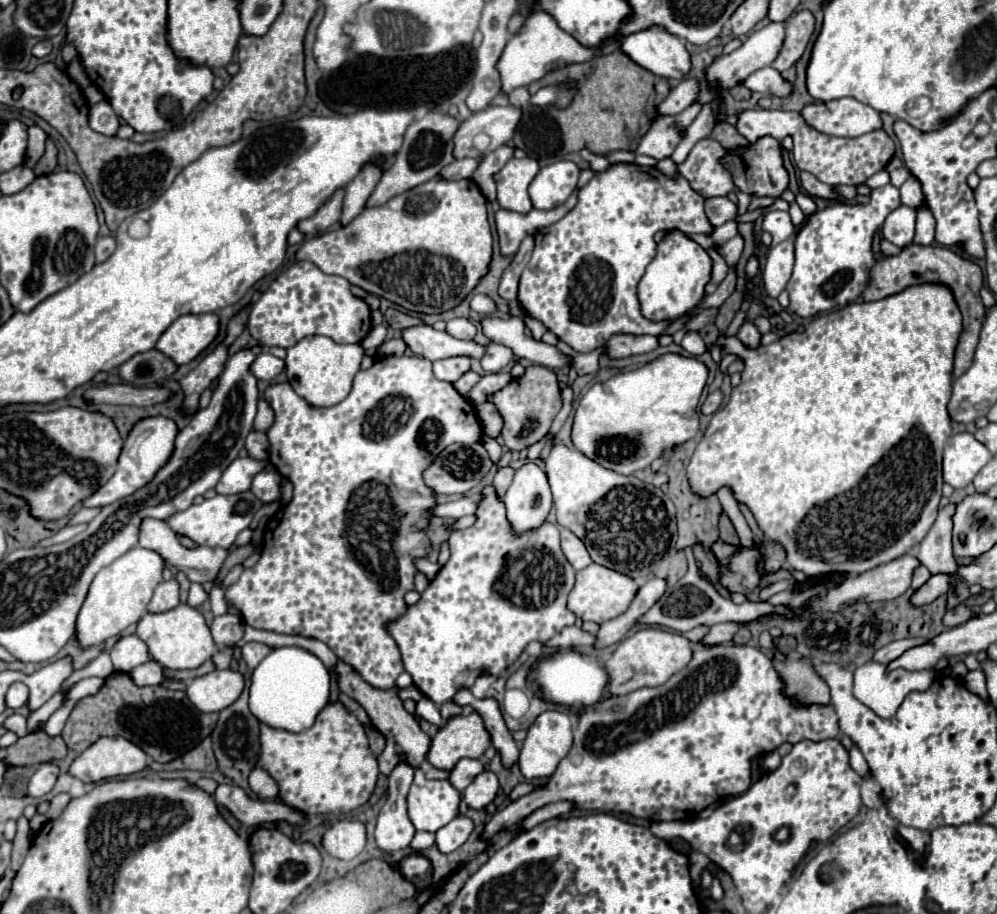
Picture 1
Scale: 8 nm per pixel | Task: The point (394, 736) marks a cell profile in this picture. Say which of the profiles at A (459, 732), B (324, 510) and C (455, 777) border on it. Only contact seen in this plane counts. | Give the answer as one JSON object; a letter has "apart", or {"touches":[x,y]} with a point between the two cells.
{"A":{"touches":[429,748]},"B":{"touches":[362,677]},"C":"apart"}

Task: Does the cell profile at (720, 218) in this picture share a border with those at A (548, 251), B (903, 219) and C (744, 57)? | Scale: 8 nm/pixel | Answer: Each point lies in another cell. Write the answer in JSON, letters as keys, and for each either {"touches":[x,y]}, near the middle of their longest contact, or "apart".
{"A":{"touches":[706,214]},"B":"apart","C":"apart"}

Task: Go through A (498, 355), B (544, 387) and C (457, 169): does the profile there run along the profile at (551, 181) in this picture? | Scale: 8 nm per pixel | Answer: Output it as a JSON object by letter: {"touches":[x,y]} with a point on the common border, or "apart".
{"A":"apart","B":"apart","C":"apart"}

